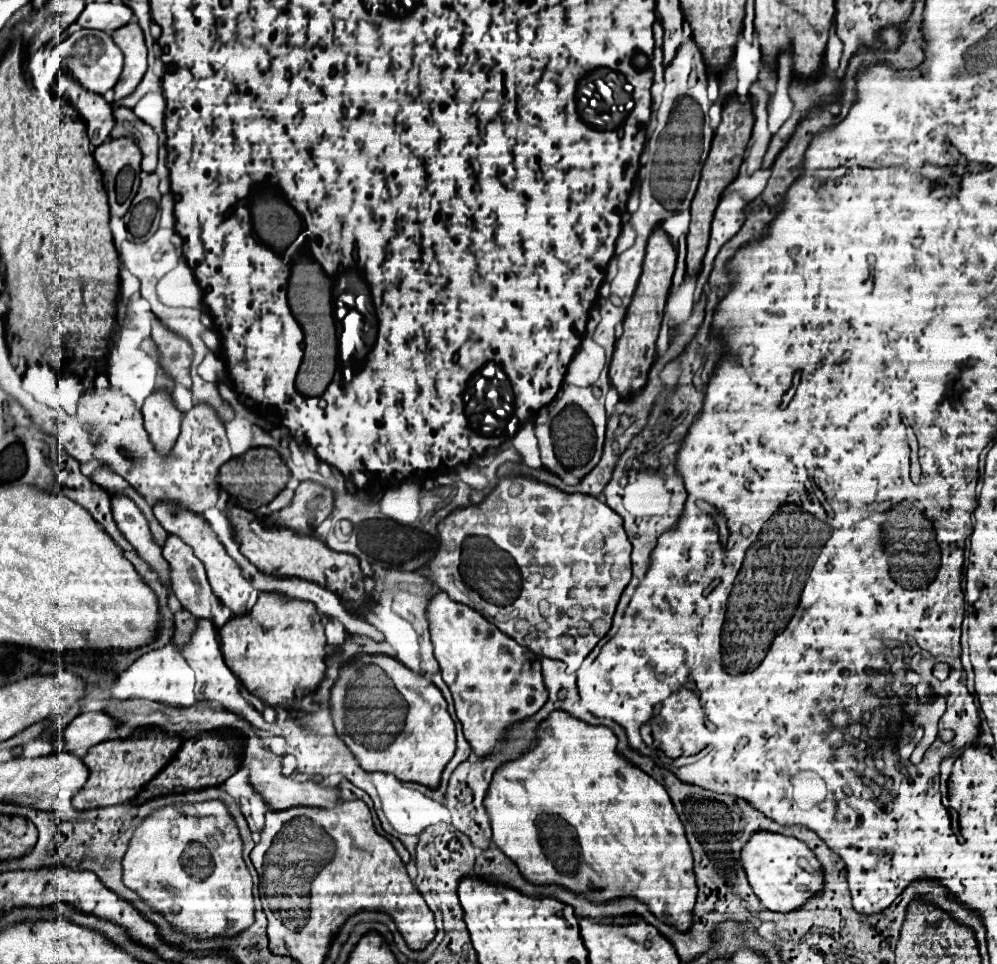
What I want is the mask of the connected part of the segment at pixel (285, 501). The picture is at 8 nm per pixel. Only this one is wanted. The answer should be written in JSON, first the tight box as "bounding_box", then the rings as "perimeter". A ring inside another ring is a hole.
{"bounding_box":[267,488,295,512],"perimeter":[[[285,488],[285,490],[283,490],[283,492],[281,492],[281,494],[267,506],[267,510],[269,510],[269,512],[279,512],[279,510],[283,510],[285,506],[291,504],[293,494],[295,494],[295,492],[293,492],[291,488]]]}

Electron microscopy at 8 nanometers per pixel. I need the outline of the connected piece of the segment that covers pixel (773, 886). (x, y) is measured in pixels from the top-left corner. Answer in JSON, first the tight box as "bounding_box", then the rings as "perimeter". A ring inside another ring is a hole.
{"bounding_box":[739,830,823,912],"perimeter":[[[767,830],[753,832],[751,838],[743,844],[739,860],[743,864],[753,892],[767,910],[791,912],[803,906],[807,898],[811,898],[815,892],[823,888],[823,874],[815,854],[797,838],[789,838]],[[807,866],[811,866],[813,870],[809,872]]]}

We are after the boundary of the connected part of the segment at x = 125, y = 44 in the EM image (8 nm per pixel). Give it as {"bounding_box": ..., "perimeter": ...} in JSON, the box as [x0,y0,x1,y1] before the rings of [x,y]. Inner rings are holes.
{"bounding_box":[113,22,147,100],"perimeter":[[[129,22],[113,32],[113,42],[125,54],[125,66],[119,82],[115,84],[115,100],[129,96],[135,86],[141,82],[147,70],[147,46],[143,38],[143,30],[137,22]]]}

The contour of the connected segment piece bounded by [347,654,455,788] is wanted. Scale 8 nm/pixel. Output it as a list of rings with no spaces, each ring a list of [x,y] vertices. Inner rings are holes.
[[[375,654],[371,660],[375,660],[375,664],[379,664],[387,676],[391,676],[395,688],[407,700],[407,720],[403,722],[403,732],[399,732],[399,736],[395,736],[387,748],[379,748],[379,752],[375,752],[375,748],[363,748],[363,744],[347,748],[359,760],[363,770],[391,772],[403,782],[419,782],[429,788],[437,788],[445,764],[455,754],[455,722],[447,712],[447,700],[423,672],[411,670],[387,654]]]

